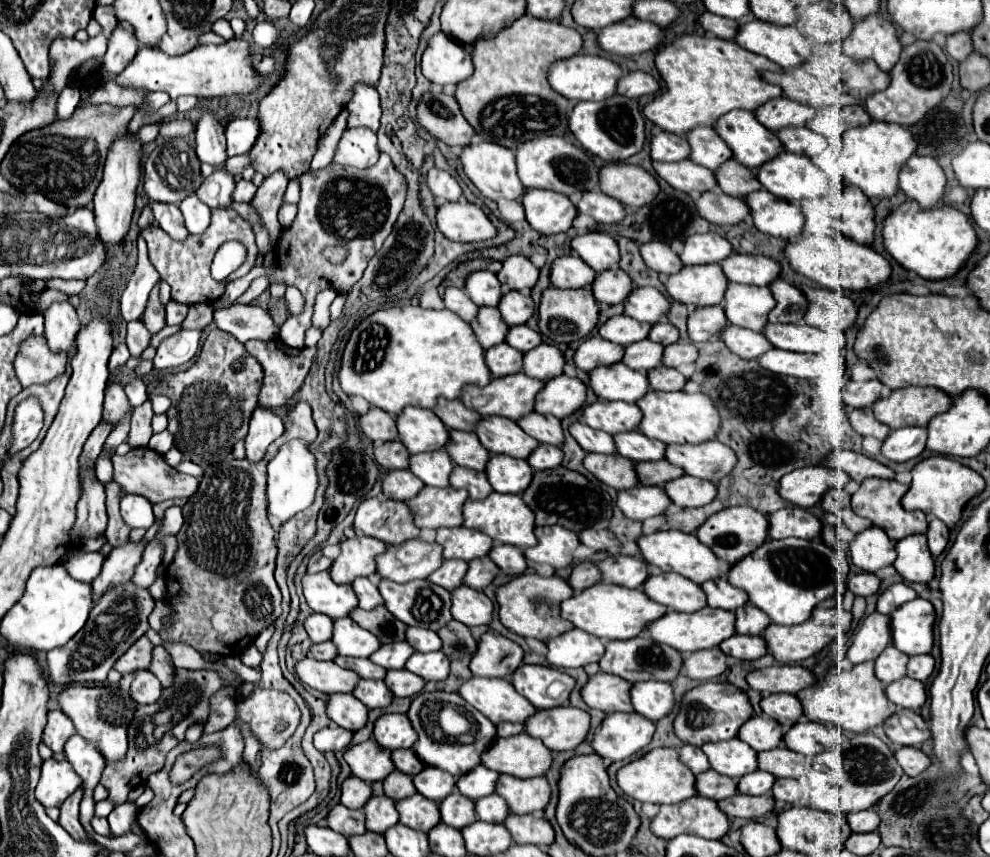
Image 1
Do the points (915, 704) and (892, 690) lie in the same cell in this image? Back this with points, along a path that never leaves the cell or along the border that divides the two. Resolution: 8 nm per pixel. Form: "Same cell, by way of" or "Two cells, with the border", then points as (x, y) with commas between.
Same cell, by way of (904, 700)

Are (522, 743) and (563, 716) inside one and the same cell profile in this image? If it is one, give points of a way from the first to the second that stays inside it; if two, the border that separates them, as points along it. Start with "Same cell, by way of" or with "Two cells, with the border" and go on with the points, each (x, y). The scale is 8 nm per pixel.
Two cells, with the border (524, 731), (526, 733), (529, 733), (533, 738), (539, 739), (543, 744), (545, 744), (545, 746), (550, 751), (552, 751), (553, 754), (555, 754)

